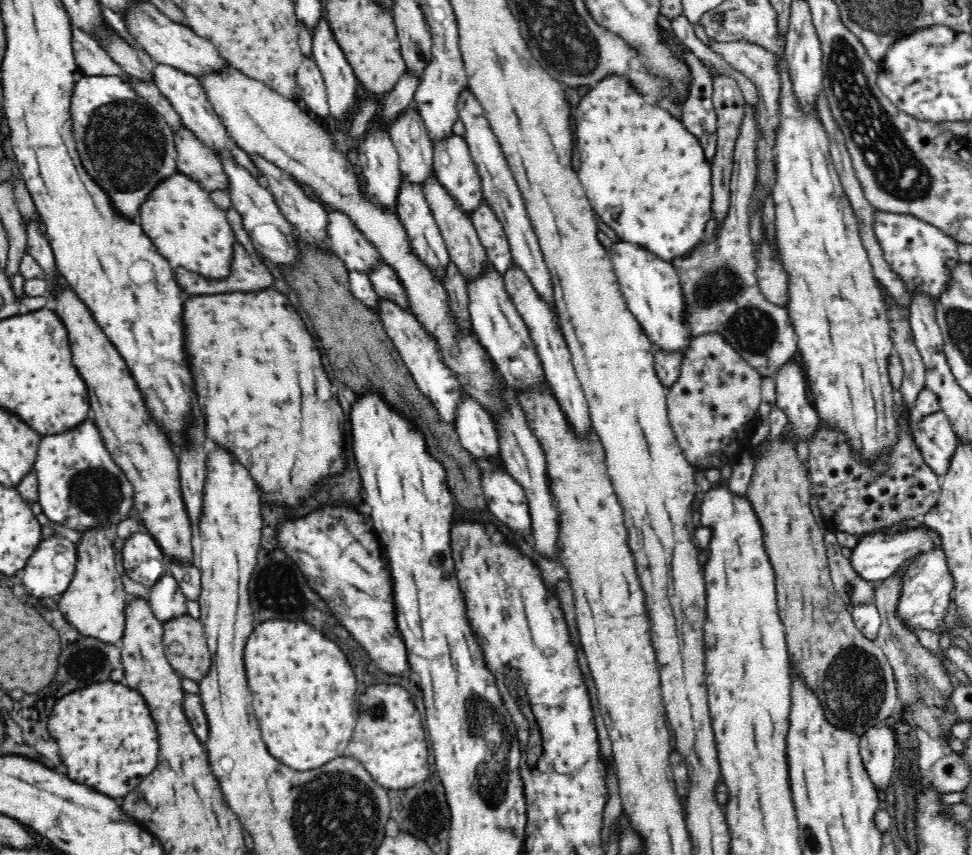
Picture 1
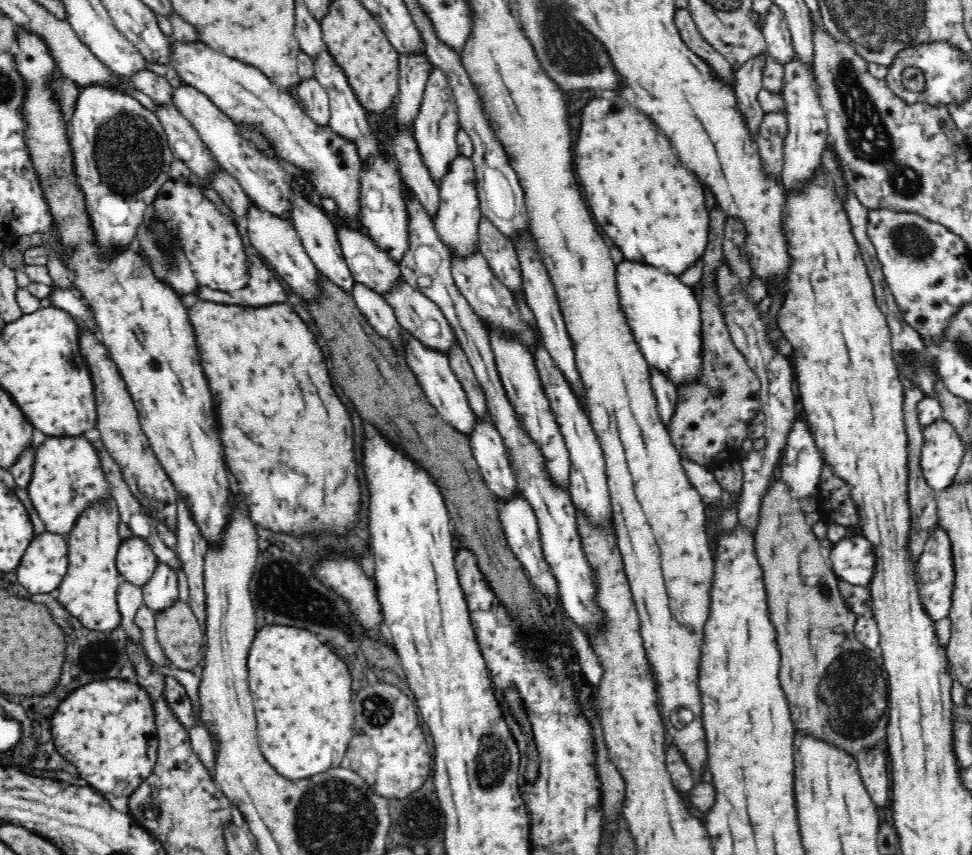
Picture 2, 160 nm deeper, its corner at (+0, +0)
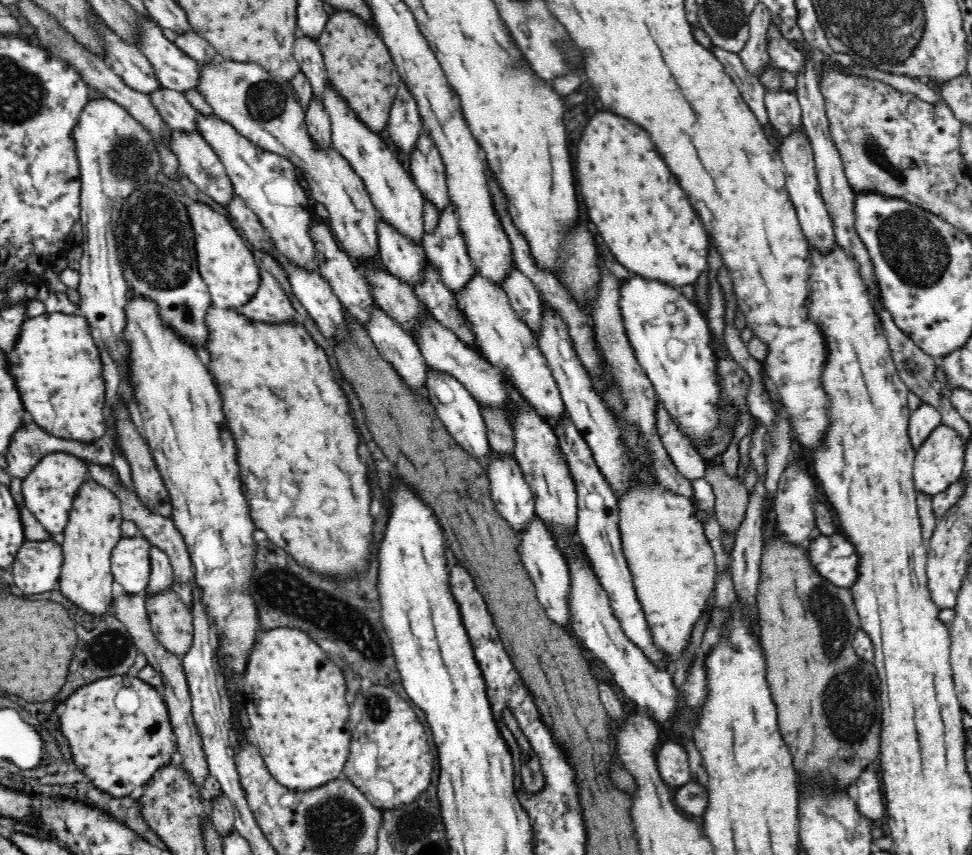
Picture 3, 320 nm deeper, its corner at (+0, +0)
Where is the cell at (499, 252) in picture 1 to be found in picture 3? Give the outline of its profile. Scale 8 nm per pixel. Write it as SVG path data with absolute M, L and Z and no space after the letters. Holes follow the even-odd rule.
M512 264L512 268L508 270L508 274L502 278L499 285L509 296L516 315L527 322L527 325L531 326L532 331L538 336L540 334L541 297L535 284L515 264Z

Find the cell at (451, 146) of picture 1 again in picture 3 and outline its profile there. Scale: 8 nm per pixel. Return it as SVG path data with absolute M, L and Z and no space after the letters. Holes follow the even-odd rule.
M450 201L444 206L444 210L440 212L438 224L436 224L434 232L424 232L422 234L422 244L426 251L426 258L434 261L437 268L442 272L444 285L450 287L456 293L456 296L459 296L461 286L470 280L477 270L475 269L472 257L470 257L465 235L461 230L457 204Z

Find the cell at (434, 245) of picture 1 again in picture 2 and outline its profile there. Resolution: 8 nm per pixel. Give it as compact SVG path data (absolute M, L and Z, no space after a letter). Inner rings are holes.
M414 194L406 196L406 211L408 211L408 248L398 261L401 275L416 290L438 304L456 334L456 338L461 341L484 391L487 416L506 445L507 459L516 479L517 488L535 512L542 556L555 576L562 608L565 615L585 634L586 629L597 625L601 612L593 605L595 593L593 574L586 564L576 532L575 508L570 492L556 486L552 475L548 475L540 443L536 443L536 440L530 437L530 433L526 432L516 407L506 395L506 389L497 371L495 357L490 347L488 333L481 324L480 316L474 312L453 280L451 254L437 232L435 218L429 216L427 208Z

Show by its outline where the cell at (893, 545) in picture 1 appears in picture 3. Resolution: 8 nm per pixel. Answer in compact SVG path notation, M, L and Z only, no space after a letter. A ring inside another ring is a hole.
M820 534L810 540L808 553L816 571L836 586L851 588L858 582L860 555L856 545L844 534Z

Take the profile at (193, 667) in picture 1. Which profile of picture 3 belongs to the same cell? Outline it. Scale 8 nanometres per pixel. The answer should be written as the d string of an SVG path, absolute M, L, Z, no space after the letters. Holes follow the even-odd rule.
M172 589L145 598L151 631L168 652L183 658L194 644L193 616L188 605Z

